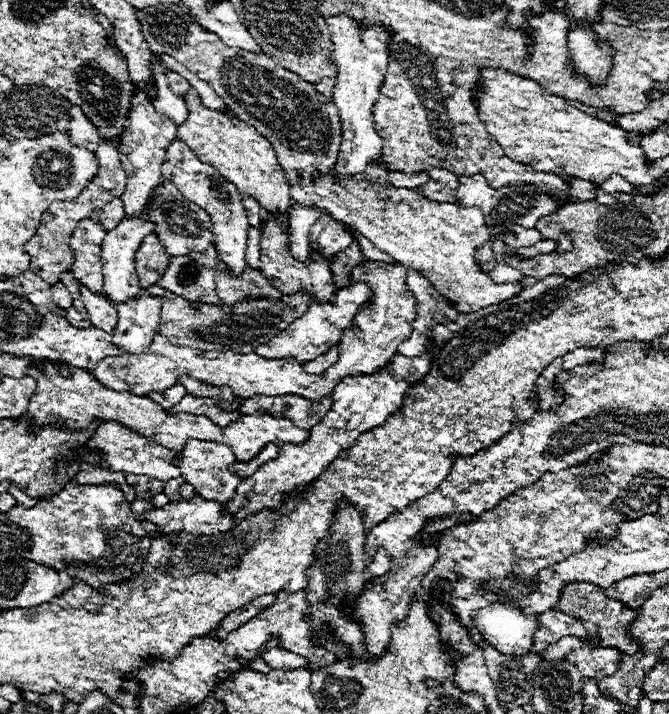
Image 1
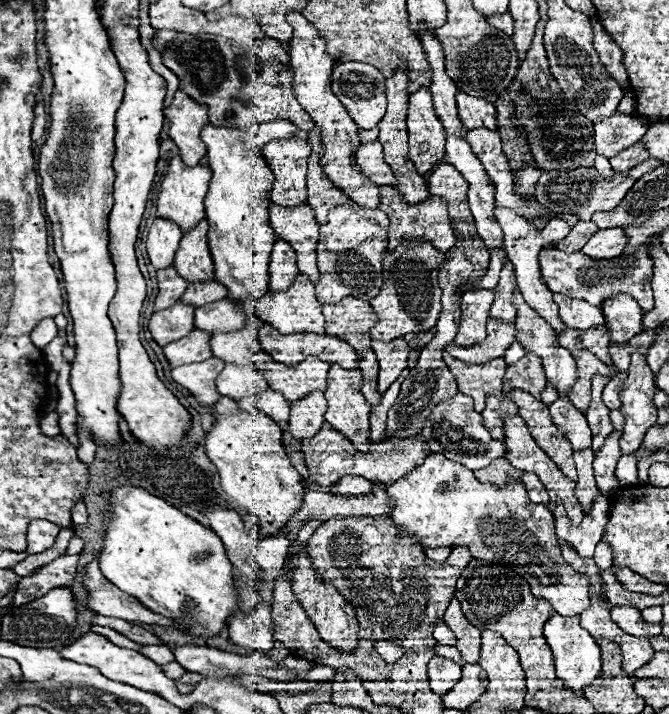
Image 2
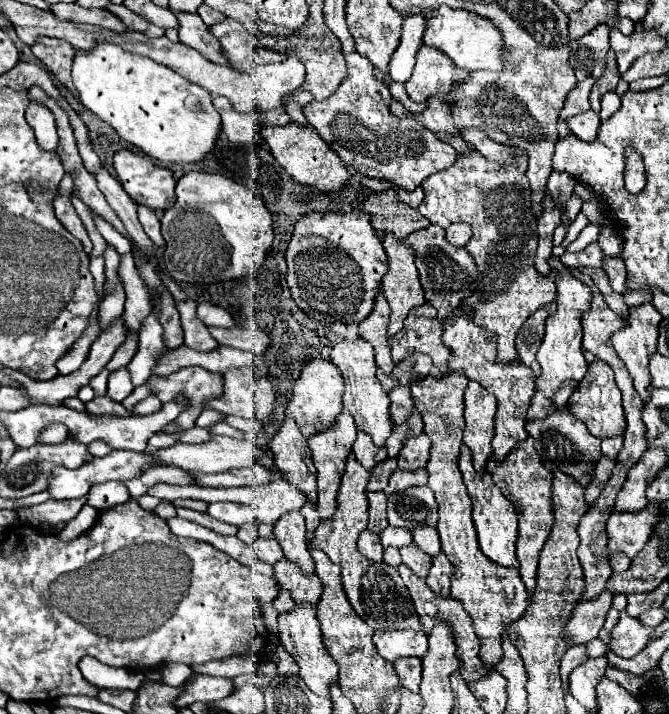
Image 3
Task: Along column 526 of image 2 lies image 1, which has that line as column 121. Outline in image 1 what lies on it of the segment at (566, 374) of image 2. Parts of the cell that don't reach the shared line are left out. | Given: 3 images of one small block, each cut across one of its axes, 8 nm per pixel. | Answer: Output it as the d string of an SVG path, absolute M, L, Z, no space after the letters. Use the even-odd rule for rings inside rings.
M140 290L140 298L116 306L118 310L118 326L112 330L112 342L116 342L122 352L144 352L148 344L152 344L158 332L158 316L160 316L160 298L152 298L146 290Z

